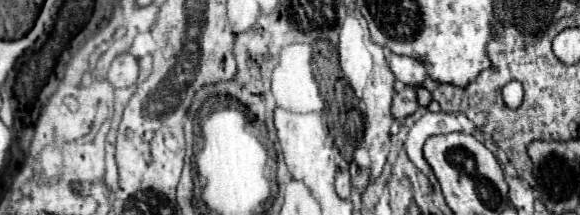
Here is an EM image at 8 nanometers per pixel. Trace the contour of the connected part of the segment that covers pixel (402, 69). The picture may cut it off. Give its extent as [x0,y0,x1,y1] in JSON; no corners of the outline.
[388,53,426,87]

